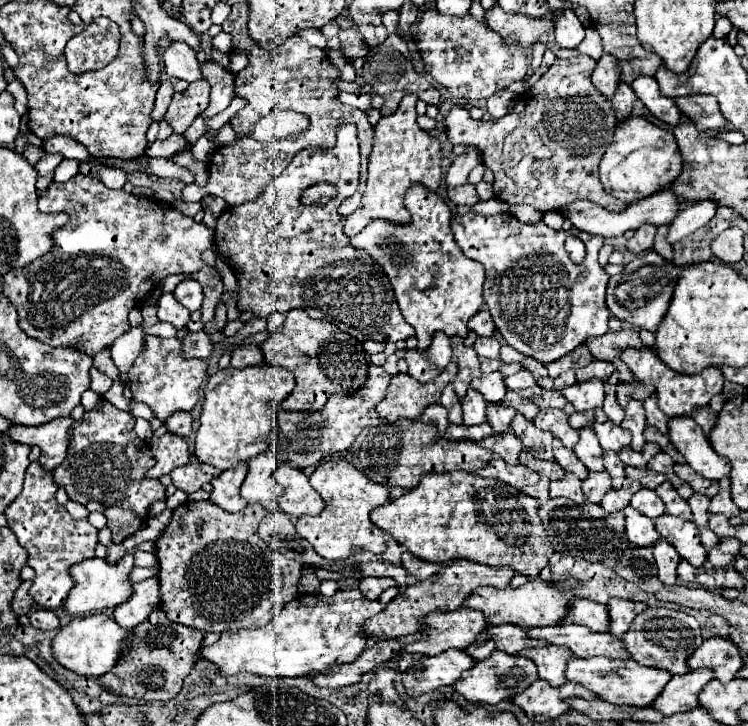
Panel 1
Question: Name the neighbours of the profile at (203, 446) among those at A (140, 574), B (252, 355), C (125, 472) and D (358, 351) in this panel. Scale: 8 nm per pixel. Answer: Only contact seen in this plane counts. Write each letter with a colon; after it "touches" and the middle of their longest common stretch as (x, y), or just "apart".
A: apart
B: touches (246, 366)
C: apart
D: touches (287, 370)

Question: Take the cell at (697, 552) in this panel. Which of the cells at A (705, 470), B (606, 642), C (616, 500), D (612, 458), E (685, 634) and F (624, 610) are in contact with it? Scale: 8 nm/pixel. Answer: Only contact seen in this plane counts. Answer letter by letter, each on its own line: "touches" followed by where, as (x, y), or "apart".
A: apart
B: apart
C: apart
D: apart
E: apart
F: apart

